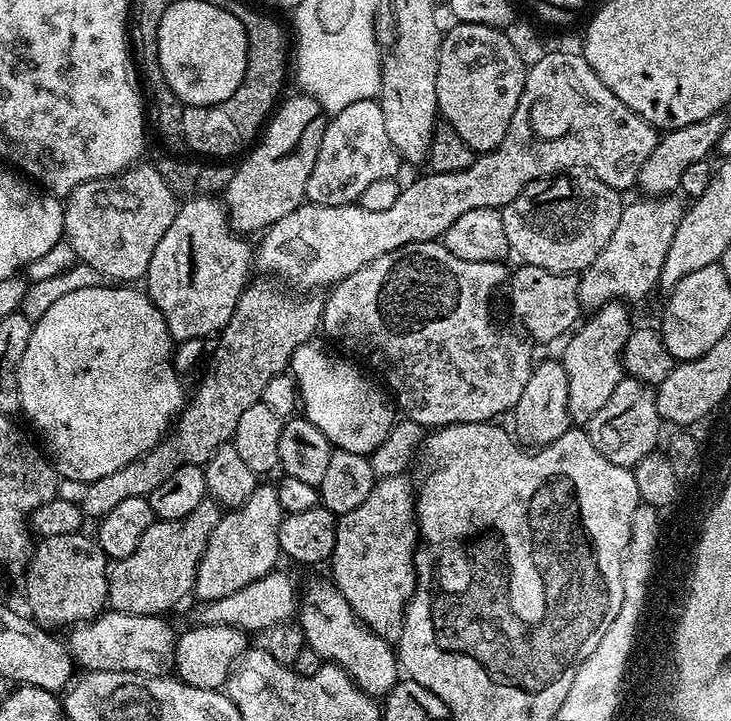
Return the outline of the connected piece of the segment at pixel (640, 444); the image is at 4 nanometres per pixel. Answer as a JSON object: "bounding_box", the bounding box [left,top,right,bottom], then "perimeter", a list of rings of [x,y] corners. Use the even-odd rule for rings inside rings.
{"bounding_box":[586,378,662,469],"perimeter":[[[621,378],[618,386],[614,386],[614,394],[610,394],[606,406],[602,406],[602,410],[598,410],[598,414],[594,414],[594,418],[590,418],[586,425],[590,442],[594,442],[596,449],[610,458],[610,462],[630,469],[635,469],[636,464],[646,458],[646,454],[657,451],[660,428],[662,421],[655,391],[641,380],[631,378]]]}

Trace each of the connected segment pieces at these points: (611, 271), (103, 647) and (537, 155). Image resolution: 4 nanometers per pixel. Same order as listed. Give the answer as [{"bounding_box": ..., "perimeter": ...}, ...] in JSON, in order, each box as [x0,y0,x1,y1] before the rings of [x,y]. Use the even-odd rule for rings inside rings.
[{"bounding_box":[579,195,686,310],"perimeter":[[[675,195],[639,199],[633,204],[624,204],[622,218],[618,218],[618,227],[610,242],[602,246],[602,254],[590,262],[588,269],[579,273],[581,309],[595,310],[609,302],[644,300],[652,291],[657,291],[662,262],[666,262],[666,250],[670,250],[674,230],[678,230],[686,204]]]},{"bounding_box":[66,610,177,676],"perimeter":[[[105,610],[96,617],[95,620],[89,620],[87,624],[77,624],[67,633],[66,647],[72,653],[73,661],[77,665],[81,664],[81,669],[89,672],[137,672],[143,676],[166,676],[173,671],[176,663],[176,637],[177,633],[172,632],[172,628],[166,622],[167,619],[163,615],[159,616],[139,616],[138,614],[120,613],[111,610]]]},{"bounding_box":[254,52,658,294],"perimeter":[[[547,52],[538,62],[527,69],[524,77],[522,98],[518,98],[518,110],[510,118],[510,130],[506,138],[494,150],[477,155],[475,162],[450,174],[429,171],[428,176],[420,176],[413,184],[405,183],[398,198],[387,210],[366,210],[359,202],[346,206],[318,206],[307,202],[300,205],[294,214],[286,214],[259,237],[260,248],[255,249],[254,264],[265,272],[265,277],[275,278],[296,294],[312,294],[316,288],[331,289],[341,284],[350,274],[370,266],[374,258],[390,254],[402,246],[414,242],[440,240],[466,210],[483,208],[505,208],[530,182],[542,180],[546,176],[567,173],[569,170],[583,170],[598,177],[606,186],[617,190],[633,187],[642,170],[642,162],[650,158],[658,139],[657,129],[634,114],[630,106],[622,103],[612,91],[594,74],[594,70],[584,61],[580,52]]]}]

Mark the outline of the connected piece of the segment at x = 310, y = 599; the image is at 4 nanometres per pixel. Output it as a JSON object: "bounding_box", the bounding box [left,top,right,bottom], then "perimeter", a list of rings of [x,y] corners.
{"bounding_box":[298,579,398,698],"perimeter":[[[331,579],[312,580],[305,588],[303,585],[298,596],[298,623],[304,632],[305,645],[313,648],[321,661],[345,668],[367,696],[383,698],[396,685],[398,656],[393,645],[364,627]]]}

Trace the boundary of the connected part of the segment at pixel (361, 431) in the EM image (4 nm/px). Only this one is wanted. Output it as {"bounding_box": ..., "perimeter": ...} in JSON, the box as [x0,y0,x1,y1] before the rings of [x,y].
{"bounding_box":[290,342,398,457],"perimeter":[[[316,342],[294,350],[290,375],[296,382],[298,404],[304,419],[314,422],[314,426],[326,434],[333,449],[341,448],[350,450],[350,454],[371,457],[398,419],[389,393],[379,383],[376,385],[370,377],[363,376],[350,361],[319,348]]]}

